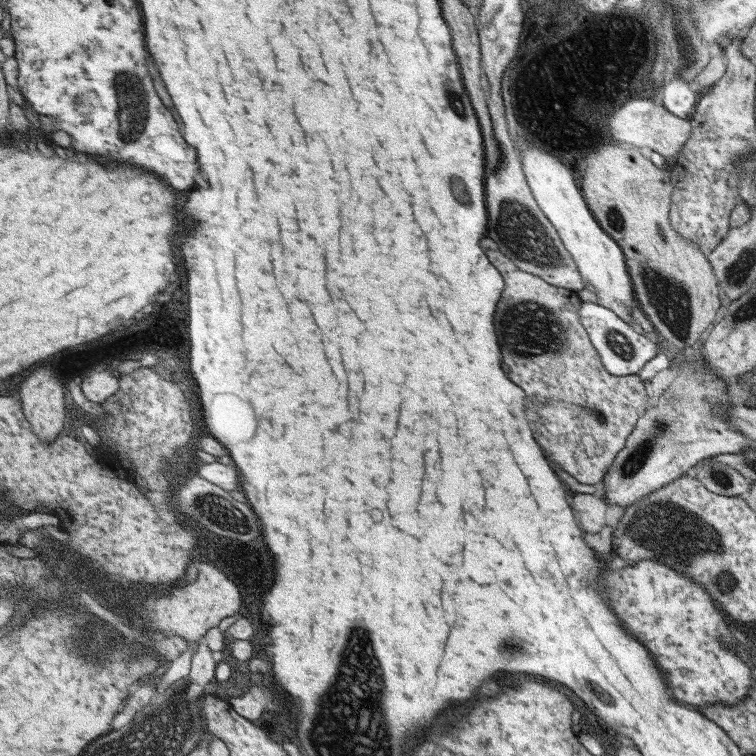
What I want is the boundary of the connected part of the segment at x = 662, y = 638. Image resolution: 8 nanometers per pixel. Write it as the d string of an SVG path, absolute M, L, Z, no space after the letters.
M641 559L633 565L618 562L606 568L602 578L605 576L605 596L609 596L613 612L617 612L621 624L657 656L657 664L665 668L669 692L673 690L673 697L679 702L683 700L682 704L691 707L739 703L737 700L749 686L749 670L729 648L734 644L731 626L697 582L667 566Z

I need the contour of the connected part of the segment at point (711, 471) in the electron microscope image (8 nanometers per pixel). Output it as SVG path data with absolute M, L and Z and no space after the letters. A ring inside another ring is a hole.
M700 461L687 475L695 477L711 492L721 496L740 496L751 489L752 482L734 468L719 461Z

